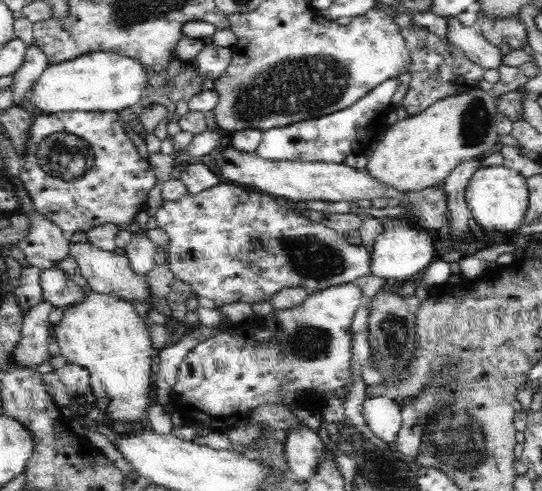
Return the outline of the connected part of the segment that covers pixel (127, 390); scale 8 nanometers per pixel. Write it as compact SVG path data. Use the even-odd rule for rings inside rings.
M87 288L80 302L63 308L64 315L54 327L61 356L67 363L85 368L90 374L88 403L108 398L103 413L120 424L148 424L147 412L153 386L153 349L151 331L131 303L113 294L99 294Z

